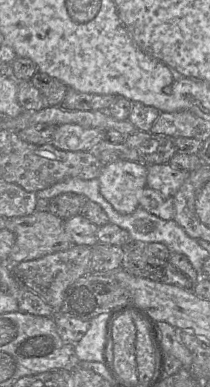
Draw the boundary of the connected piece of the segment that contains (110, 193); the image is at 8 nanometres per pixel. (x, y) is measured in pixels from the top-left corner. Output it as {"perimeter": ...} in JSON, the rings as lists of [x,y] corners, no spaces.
{"perimeter":[[[130,160],[103,166],[98,177],[100,193],[117,212],[131,214],[139,207],[140,194],[147,187],[147,167]]]}

